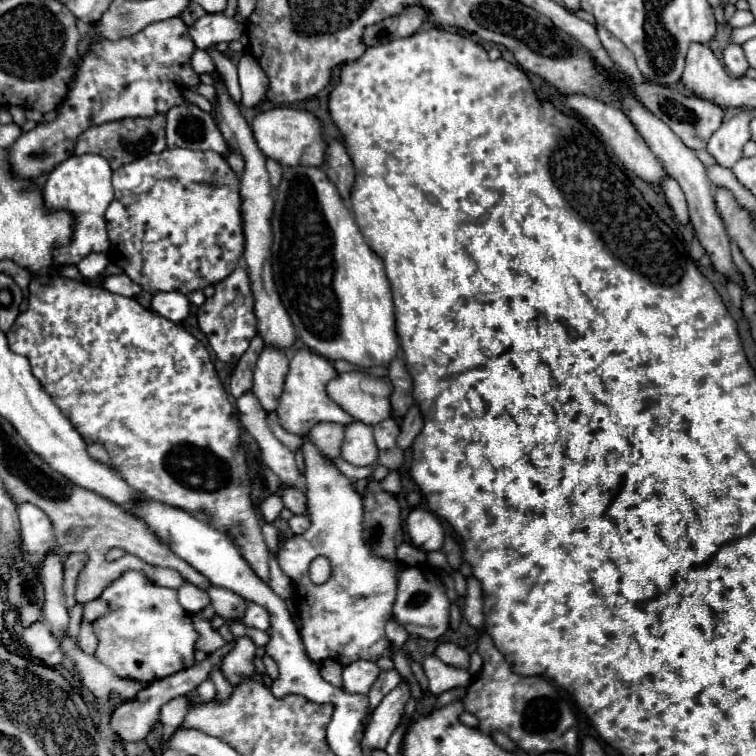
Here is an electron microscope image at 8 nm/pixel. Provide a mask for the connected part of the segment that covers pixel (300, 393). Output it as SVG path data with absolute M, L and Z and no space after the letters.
M300 348L290 360L290 370L288 370L288 376L284 382L284 392L282 392L278 408L276 408L280 426L292 434L304 436L304 434L308 434L308 430L314 424L318 424L322 420L338 422L344 426L350 424L354 418L326 396L326 382L332 380L334 376L336 376L336 370L324 356L320 356L308 348Z

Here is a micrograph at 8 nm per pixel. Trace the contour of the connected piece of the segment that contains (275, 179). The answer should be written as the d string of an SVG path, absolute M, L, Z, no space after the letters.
M266 160L266 166L268 166L272 188L278 188L278 184L282 180L282 166L278 162L274 162L274 160Z

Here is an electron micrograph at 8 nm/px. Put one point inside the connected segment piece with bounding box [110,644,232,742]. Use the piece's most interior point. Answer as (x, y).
(132, 721)

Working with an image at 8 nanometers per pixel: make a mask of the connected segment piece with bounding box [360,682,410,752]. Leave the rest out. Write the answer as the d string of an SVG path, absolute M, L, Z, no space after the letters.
M402 682L398 688L394 688L390 694L384 696L384 700L372 712L372 718L364 730L364 738L360 742L364 752L386 748L392 732L402 720L408 696L410 696L410 686L406 682Z

